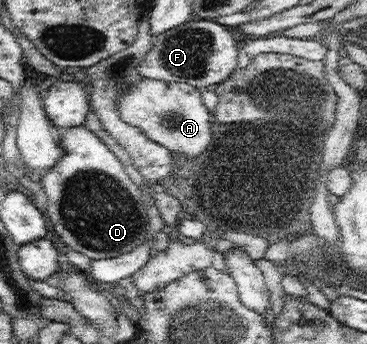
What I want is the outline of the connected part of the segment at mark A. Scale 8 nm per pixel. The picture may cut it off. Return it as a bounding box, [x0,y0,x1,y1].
[116,78,213,157]

